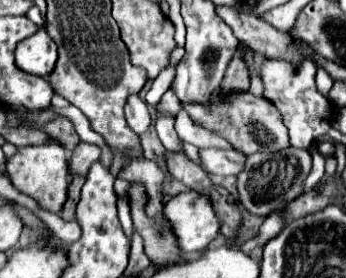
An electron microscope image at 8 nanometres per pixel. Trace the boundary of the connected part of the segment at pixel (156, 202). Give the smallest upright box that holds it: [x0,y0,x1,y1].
[118,159,164,217]

